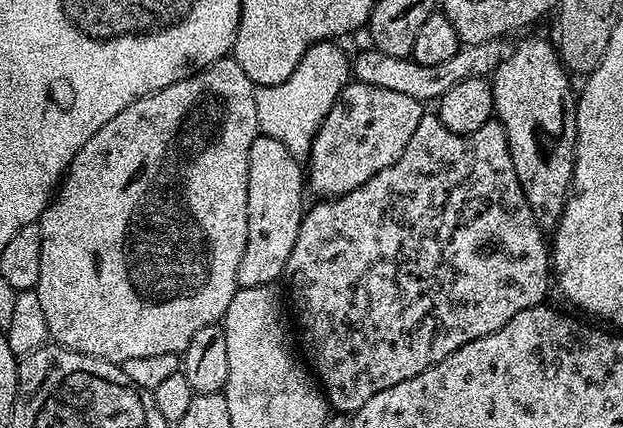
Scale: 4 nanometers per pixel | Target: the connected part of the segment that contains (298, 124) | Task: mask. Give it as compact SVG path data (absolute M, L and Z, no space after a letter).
M334 41L313 43L300 57L296 69L280 85L258 87L254 92L256 101L256 121L263 135L274 137L299 161L305 160L310 153L318 126L328 117L328 109L338 100L347 83L352 79L352 59L338 48Z

